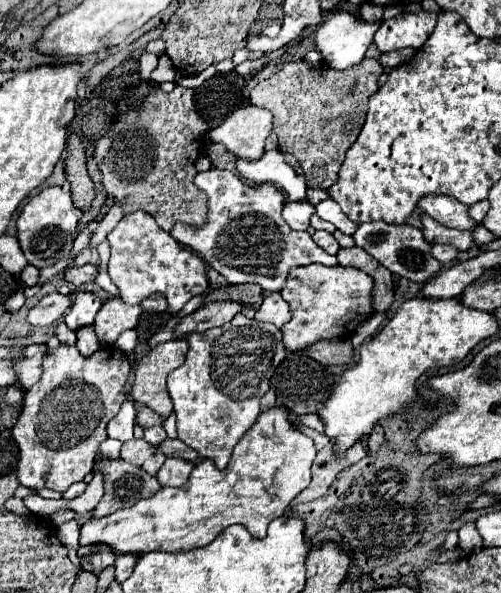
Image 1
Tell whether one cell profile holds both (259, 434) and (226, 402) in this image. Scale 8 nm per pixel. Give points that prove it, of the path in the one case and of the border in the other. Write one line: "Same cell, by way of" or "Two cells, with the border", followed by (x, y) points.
Two cells, with the border (201, 458), (213, 460), (217, 468), (224, 470), (232, 460), (235, 446), (254, 426), (260, 413)

